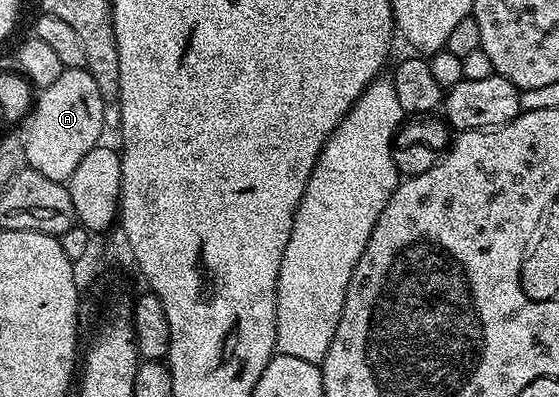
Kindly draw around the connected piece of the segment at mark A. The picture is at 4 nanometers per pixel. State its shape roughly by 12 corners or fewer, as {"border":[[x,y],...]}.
{"border":[[65,69],[36,95],[28,169],[68,183],[102,141],[106,95]]}

